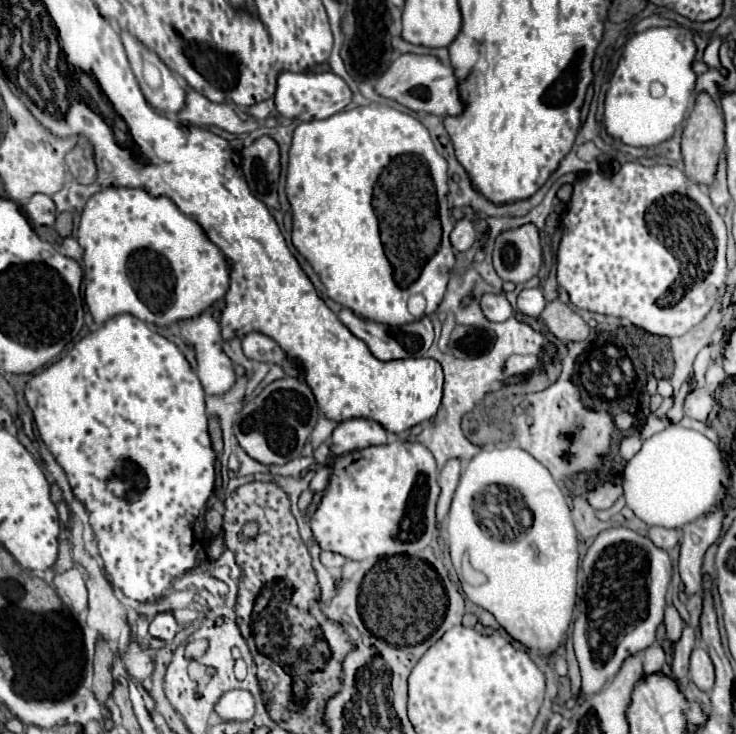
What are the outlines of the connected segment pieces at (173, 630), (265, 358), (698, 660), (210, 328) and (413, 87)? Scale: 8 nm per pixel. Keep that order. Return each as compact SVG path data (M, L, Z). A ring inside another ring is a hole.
M161 612L161 614L157 614L157 616L151 620L149 632L151 632L151 636L155 636L155 638L161 638L161 640L171 642L171 640L175 638L175 634L179 632L179 624L177 624L177 620L173 618L171 612Z
M251 332L243 338L243 352L247 358L265 364L281 364L285 360L285 352L277 346L277 342L261 332Z
M695 648L695 650L691 652L689 672L691 672L693 684L695 684L699 690L711 692L713 682L715 682L715 668L713 668L713 662L711 662L707 650Z
M205 312L199 318L191 318L191 320L179 322L179 330L181 330L181 336L185 340L189 340L193 344L193 348L195 348L197 376L199 376L205 392L209 396L227 394L231 390L233 382L235 382L235 370L233 370L231 358L223 352L223 338L221 338L221 326L219 326L219 322L213 318L211 312Z
M401 54L387 72L377 80L375 92L391 98L415 112L427 112L437 116L447 114L459 114L463 110L463 104L457 94L457 78L453 74L451 66L441 64L433 56L419 56L419 54Z

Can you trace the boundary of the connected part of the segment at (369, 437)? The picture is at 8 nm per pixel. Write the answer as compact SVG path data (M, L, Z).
M353 418L339 422L339 426L333 430L331 454L341 456L351 450L385 444L385 442L387 442L387 432L383 430L381 424L365 418Z

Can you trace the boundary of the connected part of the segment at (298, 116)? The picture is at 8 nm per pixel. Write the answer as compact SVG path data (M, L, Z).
M281 72L277 78L277 90L275 90L275 108L281 116L289 120L309 122L319 118L329 118L337 112L341 112L351 102L351 90L349 86L333 72L321 72L321 74L293 74L293 72Z

